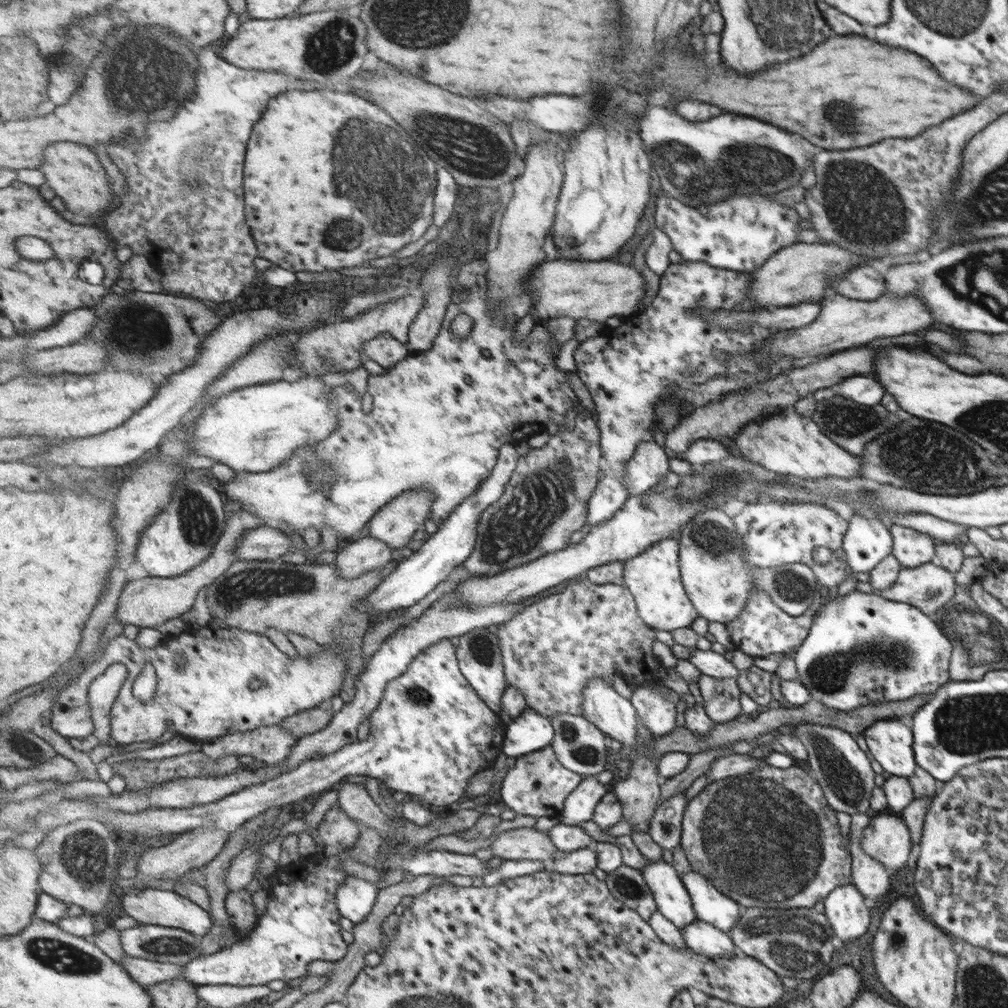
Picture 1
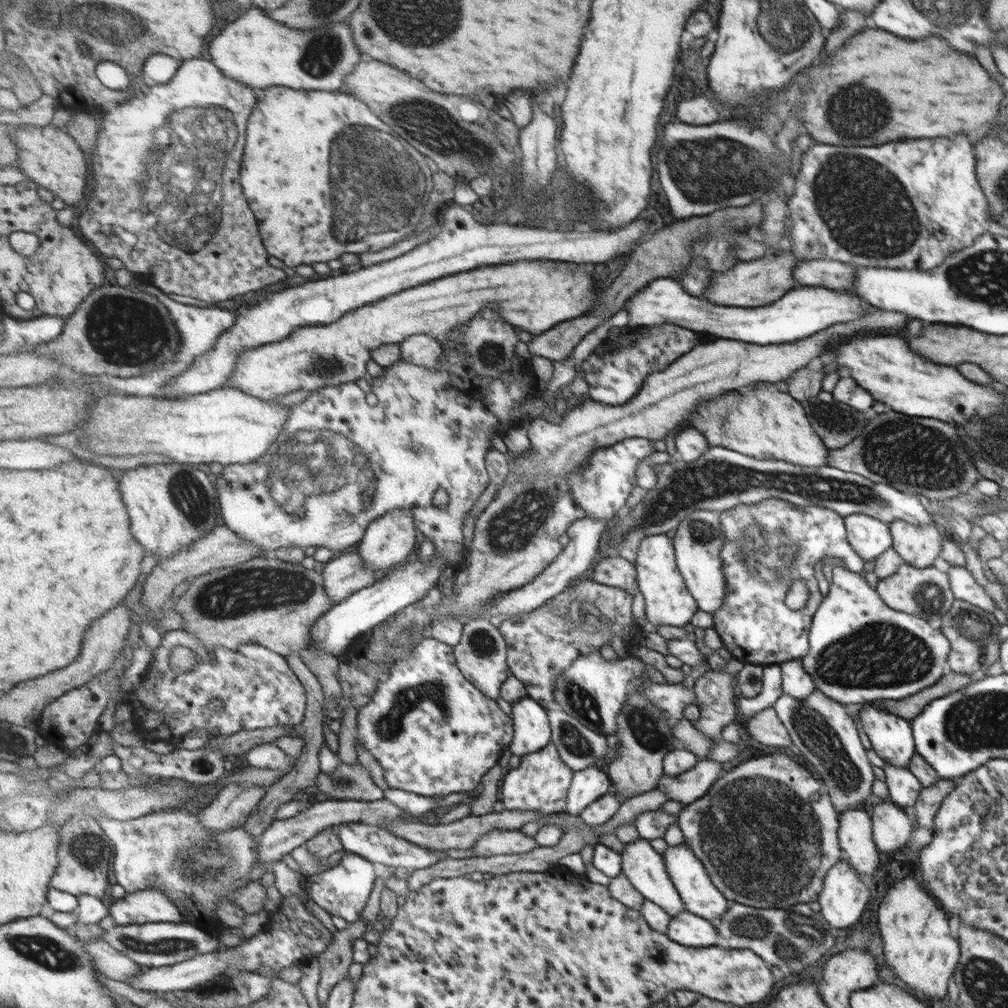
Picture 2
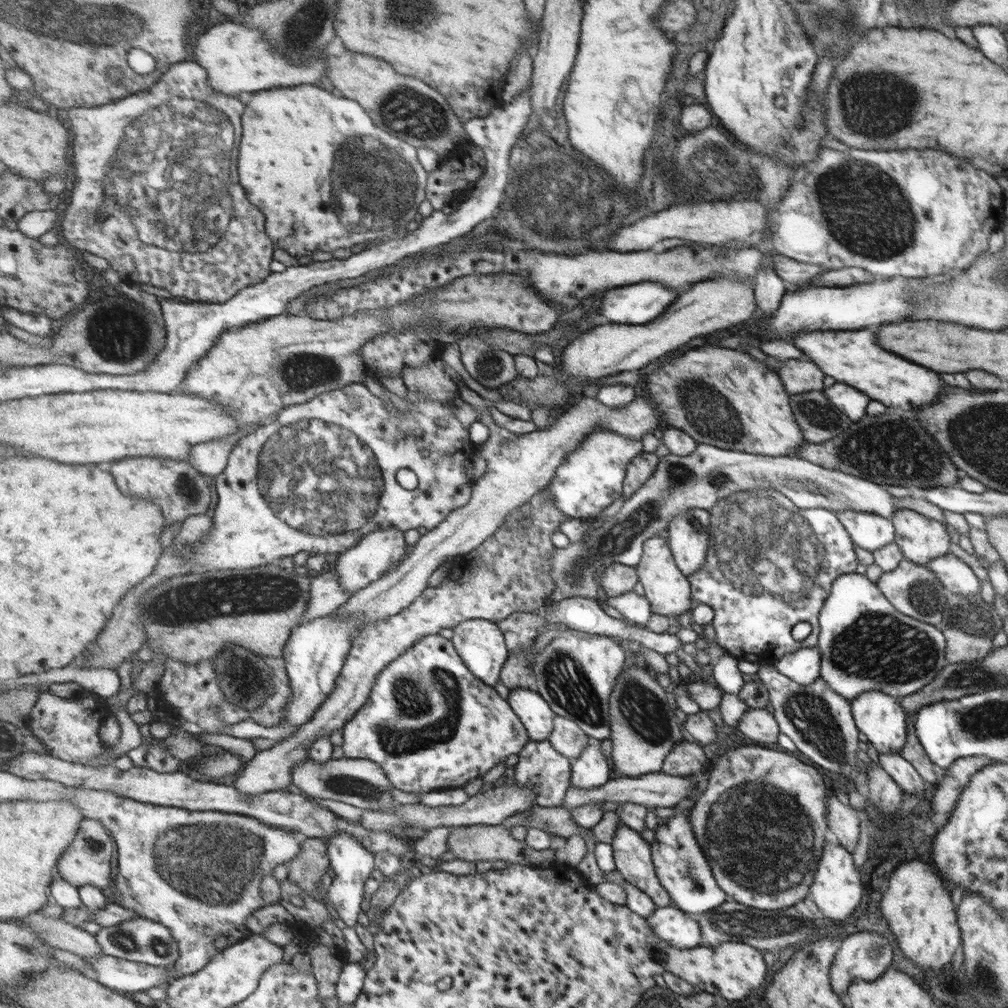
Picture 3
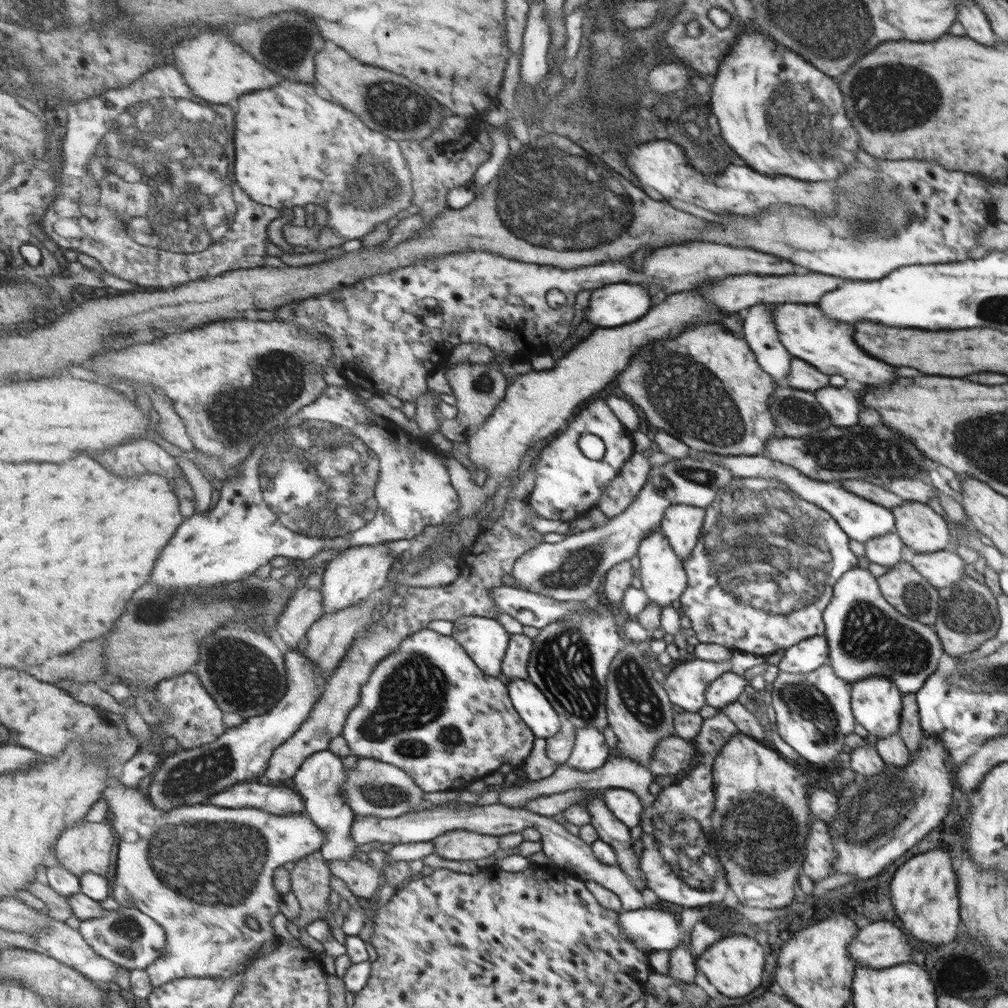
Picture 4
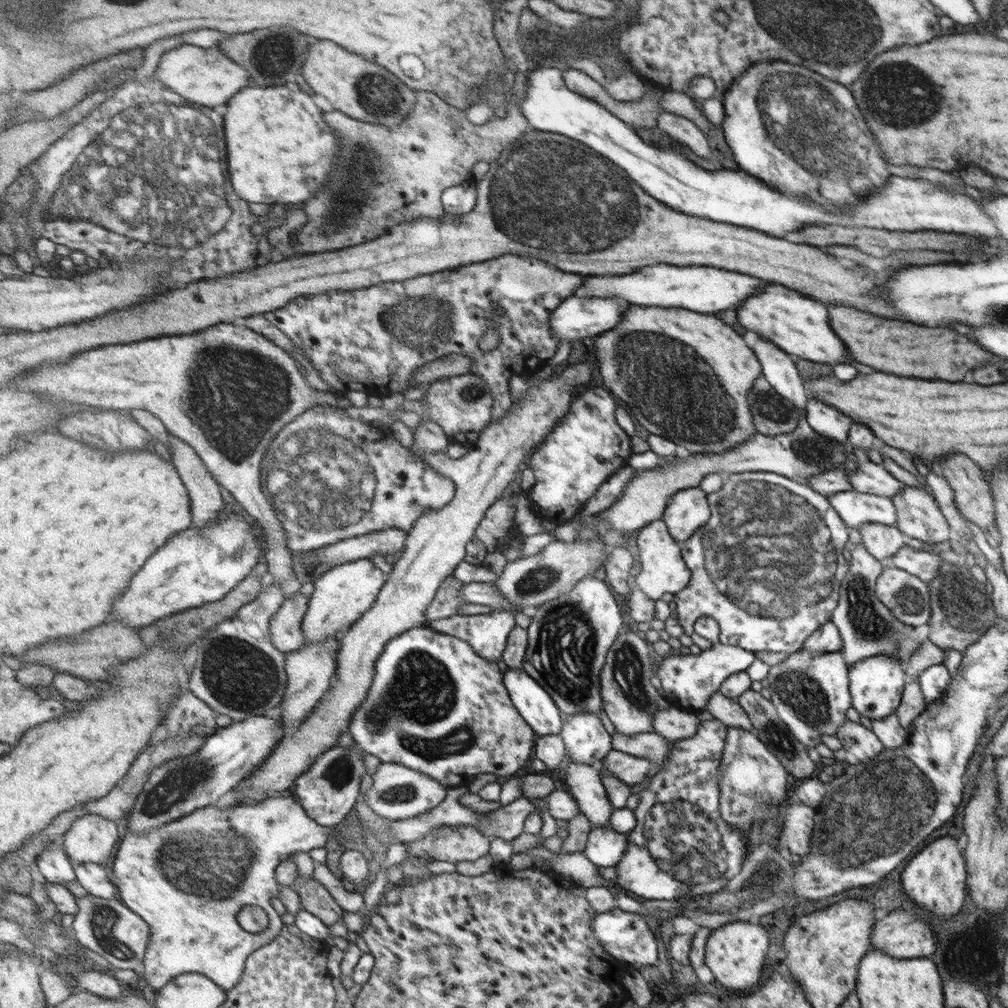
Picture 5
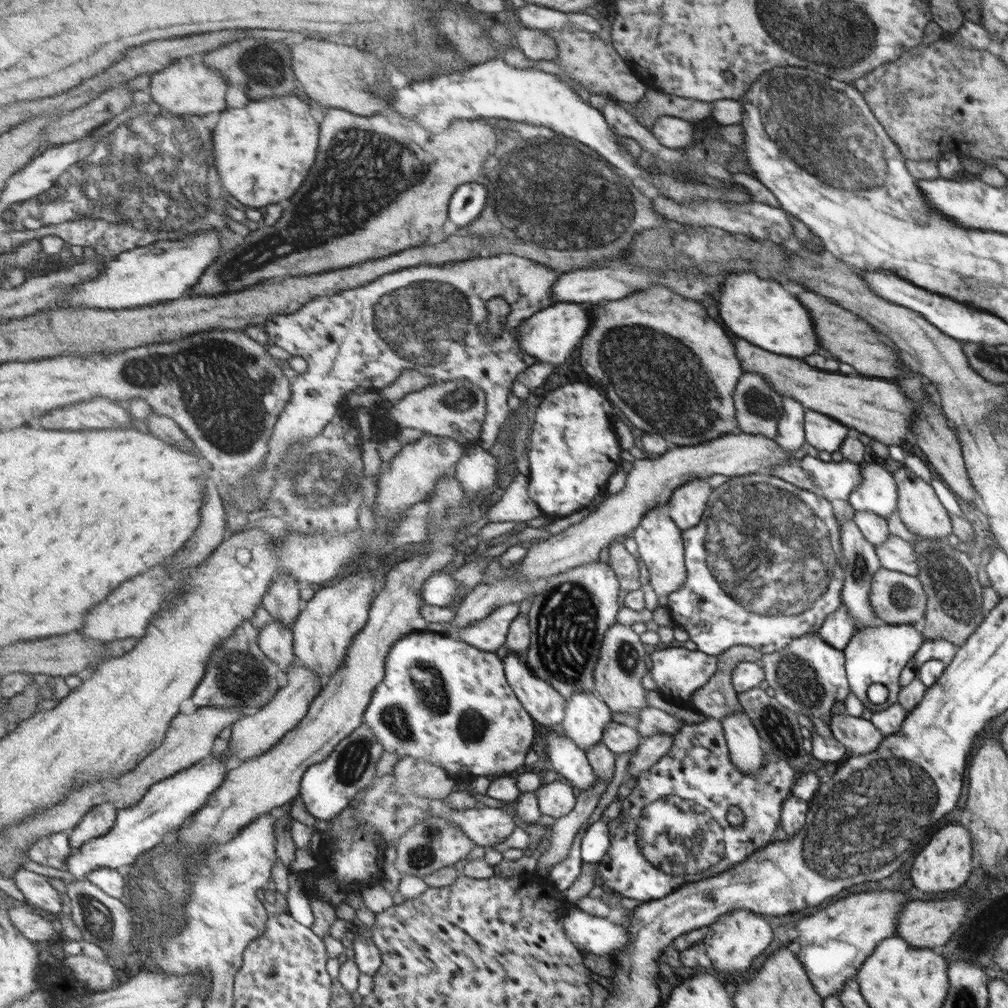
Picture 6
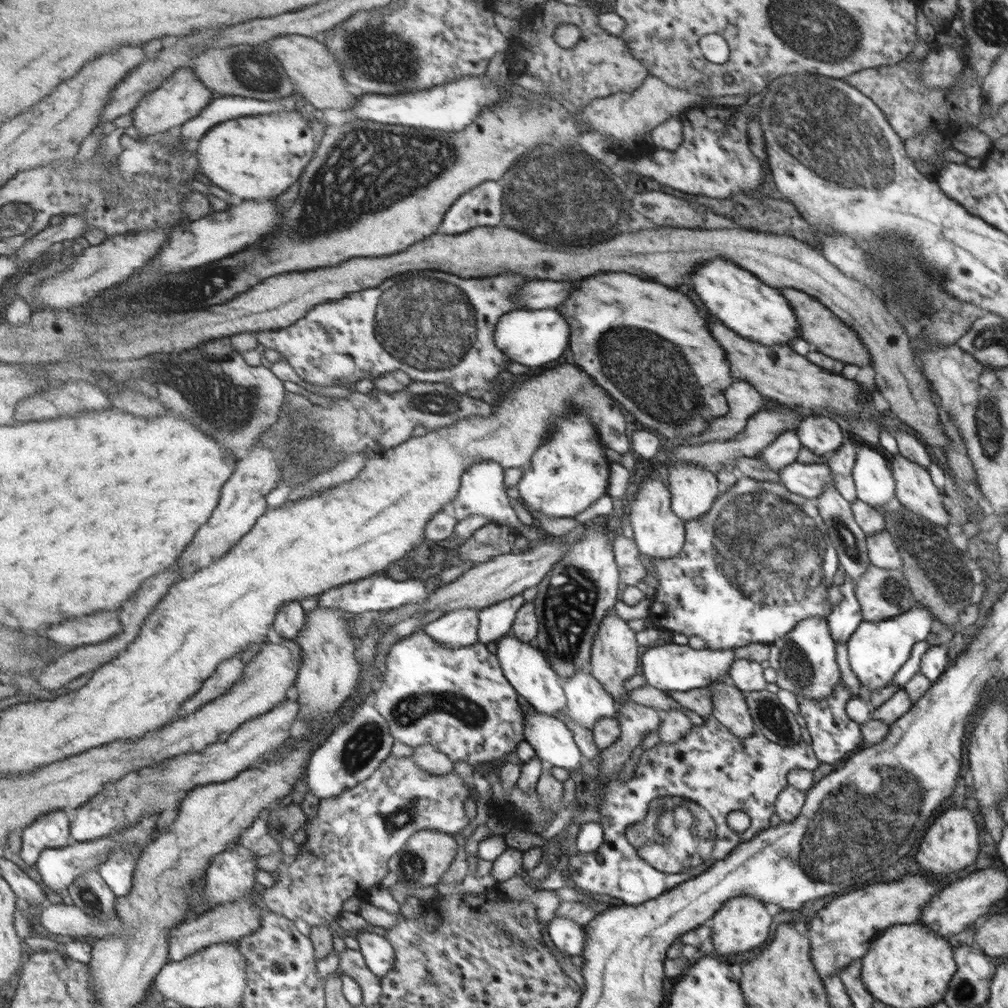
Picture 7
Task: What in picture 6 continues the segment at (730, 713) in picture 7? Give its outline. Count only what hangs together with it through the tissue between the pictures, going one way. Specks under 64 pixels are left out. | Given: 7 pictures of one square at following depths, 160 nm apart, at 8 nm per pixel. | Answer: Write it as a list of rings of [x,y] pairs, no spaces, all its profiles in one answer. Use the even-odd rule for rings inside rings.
[[[735,711],[721,719],[722,731],[725,733],[726,747],[730,760],[742,772],[752,775],[766,766],[765,754],[761,758],[761,742],[758,732],[751,726],[746,713]]]

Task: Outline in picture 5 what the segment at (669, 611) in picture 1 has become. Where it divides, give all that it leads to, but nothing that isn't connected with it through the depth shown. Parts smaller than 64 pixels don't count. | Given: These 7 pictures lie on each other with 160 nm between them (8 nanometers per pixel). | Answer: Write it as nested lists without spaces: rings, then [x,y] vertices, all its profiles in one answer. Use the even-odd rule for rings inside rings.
[[[662,519],[647,523],[635,538],[637,548],[637,570],[634,582],[639,590],[652,601],[659,600],[663,594],[672,594],[685,588],[685,584],[690,579],[691,571],[681,560],[682,554],[679,554],[679,547],[666,529],[666,524]]]

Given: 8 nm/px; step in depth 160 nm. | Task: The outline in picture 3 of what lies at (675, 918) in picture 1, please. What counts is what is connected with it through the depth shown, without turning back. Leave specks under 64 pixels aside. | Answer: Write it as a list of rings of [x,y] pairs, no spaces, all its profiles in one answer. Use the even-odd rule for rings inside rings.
[[[619,825],[611,840],[615,870],[633,888],[643,892],[657,907],[669,907],[671,899],[655,876],[650,846],[628,826]]]

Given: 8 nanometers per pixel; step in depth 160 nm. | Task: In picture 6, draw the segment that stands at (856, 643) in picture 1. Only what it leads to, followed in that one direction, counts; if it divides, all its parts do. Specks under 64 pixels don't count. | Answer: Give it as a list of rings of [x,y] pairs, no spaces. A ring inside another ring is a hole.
[[[835,514],[835,519],[838,538],[834,542],[841,550],[840,558],[843,560],[844,569],[841,599],[842,604],[848,608],[848,613],[854,618],[853,632],[883,626],[882,620],[878,620],[878,617],[874,615],[869,601],[870,584],[875,572],[881,567],[877,551],[874,545],[861,534],[858,525],[852,519],[848,519],[843,514]]]

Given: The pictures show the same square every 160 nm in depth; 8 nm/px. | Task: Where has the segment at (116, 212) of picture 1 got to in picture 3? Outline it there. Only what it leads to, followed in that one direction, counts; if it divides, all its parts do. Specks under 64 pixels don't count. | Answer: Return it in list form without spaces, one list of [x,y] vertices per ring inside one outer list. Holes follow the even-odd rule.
[[[189,60],[189,62],[172,64],[171,68],[157,77],[157,80],[159,82],[153,86],[151,92],[143,92],[143,94],[137,92],[137,96],[127,94],[119,100],[94,105],[91,108],[76,106],[66,109],[66,115],[70,121],[69,129],[74,136],[72,160],[76,180],[75,189],[71,194],[71,203],[63,211],[59,220],[60,238],[71,243],[81,252],[87,251],[106,259],[111,268],[118,270],[126,281],[135,279],[140,283],[151,283],[153,286],[170,291],[175,299],[201,303],[224,303],[244,288],[262,283],[272,273],[271,262],[273,262],[273,248],[275,246],[274,240],[266,231],[266,216],[258,206],[250,201],[246,190],[239,184],[237,160],[239,160],[239,142],[241,142],[241,134],[243,134],[243,126],[241,126],[239,116],[243,116],[245,104],[239,98],[217,92],[210,85],[206,68],[203,68],[203,65],[199,64],[198,61]],[[163,168],[171,168],[171,178],[163,176]]]

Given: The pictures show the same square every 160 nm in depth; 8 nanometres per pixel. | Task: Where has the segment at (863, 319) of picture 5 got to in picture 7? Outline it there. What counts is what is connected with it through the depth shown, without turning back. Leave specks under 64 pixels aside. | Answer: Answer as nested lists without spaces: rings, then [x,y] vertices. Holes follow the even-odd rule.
[[[781,288],[782,292],[789,301],[794,312],[799,316],[799,334],[803,334],[803,340],[809,342],[811,346],[815,346],[815,351],[823,353],[833,360],[839,360],[843,365],[853,364],[855,366],[871,366],[870,352],[866,346],[863,346],[857,333],[853,331],[844,321],[839,320],[822,302],[818,301],[808,293],[801,292],[794,288]]]

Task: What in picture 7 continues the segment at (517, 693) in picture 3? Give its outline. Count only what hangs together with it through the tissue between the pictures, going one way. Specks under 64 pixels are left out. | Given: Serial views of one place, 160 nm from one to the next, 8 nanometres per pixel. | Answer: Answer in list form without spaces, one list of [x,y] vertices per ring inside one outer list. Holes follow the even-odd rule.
[[[510,634],[498,640],[496,652],[506,677],[514,685],[515,690],[527,706],[551,716],[562,716],[566,713],[568,698],[565,683],[540,648]]]

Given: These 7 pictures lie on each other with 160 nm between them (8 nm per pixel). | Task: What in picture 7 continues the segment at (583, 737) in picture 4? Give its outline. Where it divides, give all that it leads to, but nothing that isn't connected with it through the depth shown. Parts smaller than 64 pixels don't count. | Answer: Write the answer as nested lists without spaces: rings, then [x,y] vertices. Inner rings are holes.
[[[588,670],[575,671],[564,683],[568,698],[566,714],[578,725],[591,730],[598,718],[614,718],[618,703]]]

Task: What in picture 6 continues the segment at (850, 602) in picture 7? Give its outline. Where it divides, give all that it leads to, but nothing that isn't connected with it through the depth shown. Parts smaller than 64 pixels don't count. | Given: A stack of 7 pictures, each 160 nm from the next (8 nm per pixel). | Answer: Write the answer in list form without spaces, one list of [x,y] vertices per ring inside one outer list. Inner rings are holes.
[[[841,604],[835,612],[826,616],[816,634],[824,643],[842,651],[854,634],[853,623],[854,618],[848,613],[848,608]]]

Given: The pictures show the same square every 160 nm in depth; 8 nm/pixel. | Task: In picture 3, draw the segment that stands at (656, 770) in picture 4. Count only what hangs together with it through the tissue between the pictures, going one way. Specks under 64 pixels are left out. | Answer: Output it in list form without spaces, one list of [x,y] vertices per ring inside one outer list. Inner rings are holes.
[[[681,740],[676,742],[662,763],[661,771],[671,776],[687,776],[701,770],[707,757],[702,747]]]

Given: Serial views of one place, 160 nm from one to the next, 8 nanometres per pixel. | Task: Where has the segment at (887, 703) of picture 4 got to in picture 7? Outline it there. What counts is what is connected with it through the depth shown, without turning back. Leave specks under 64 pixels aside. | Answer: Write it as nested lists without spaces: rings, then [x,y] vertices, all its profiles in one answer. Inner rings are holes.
[[[914,603],[909,611],[879,622],[861,621],[846,642],[849,668],[857,680],[871,692],[887,685],[910,656],[915,643],[921,643],[931,629],[933,616],[928,608]]]

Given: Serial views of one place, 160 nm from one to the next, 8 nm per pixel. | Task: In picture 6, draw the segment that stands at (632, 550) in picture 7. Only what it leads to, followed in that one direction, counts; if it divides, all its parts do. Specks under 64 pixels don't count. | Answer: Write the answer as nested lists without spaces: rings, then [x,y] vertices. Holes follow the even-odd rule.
[[[614,540],[605,549],[607,555],[610,556],[610,565],[617,574],[617,579],[621,582],[622,589],[626,591],[634,591],[641,588],[639,584],[639,568],[635,558],[621,544],[618,540]]]

